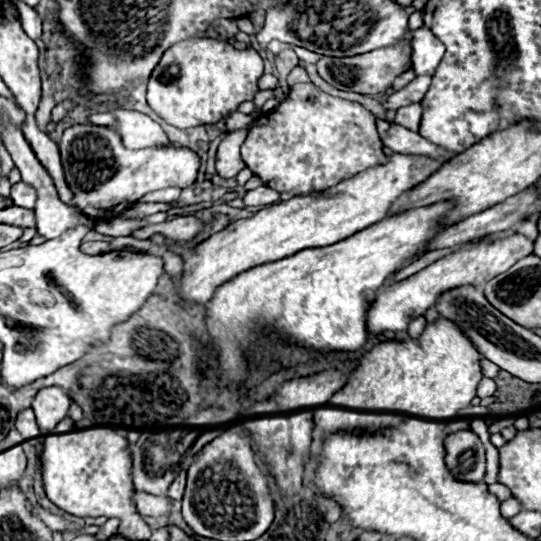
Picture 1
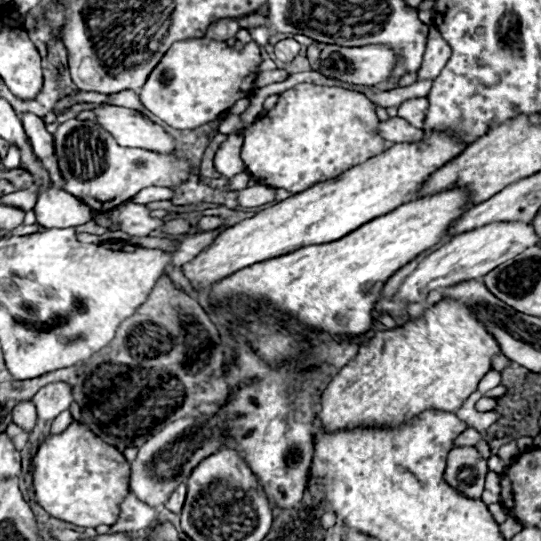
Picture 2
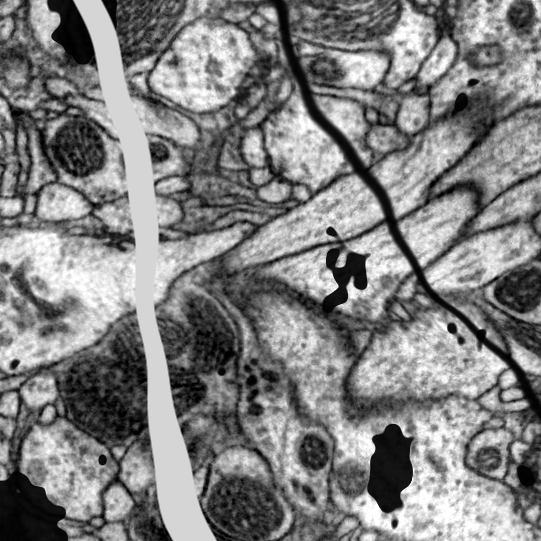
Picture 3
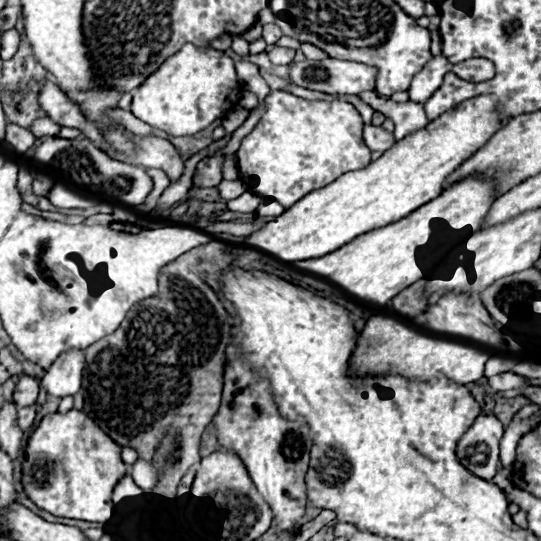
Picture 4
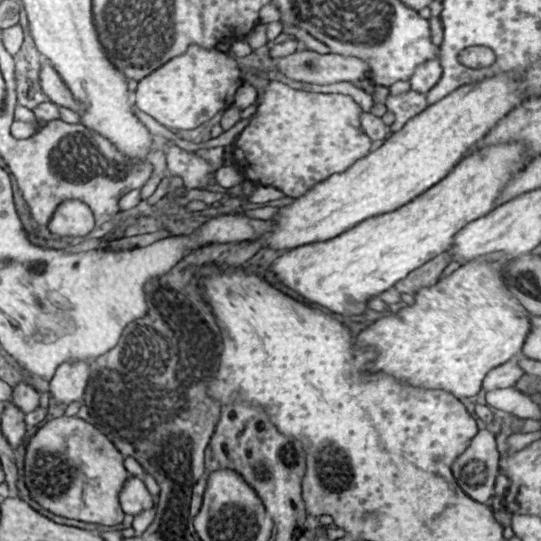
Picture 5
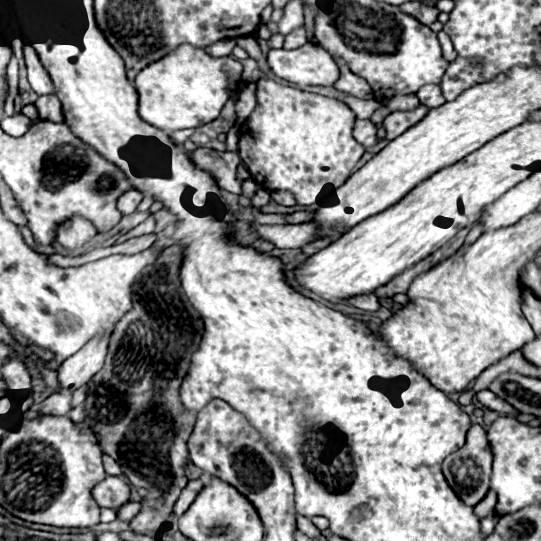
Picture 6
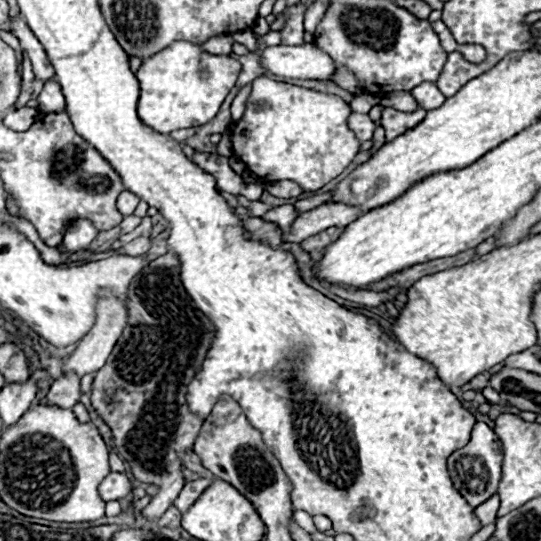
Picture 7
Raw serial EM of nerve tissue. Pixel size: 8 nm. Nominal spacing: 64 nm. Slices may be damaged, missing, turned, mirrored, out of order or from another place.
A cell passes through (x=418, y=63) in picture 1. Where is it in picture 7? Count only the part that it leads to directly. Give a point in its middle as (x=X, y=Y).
(x=427, y=94)

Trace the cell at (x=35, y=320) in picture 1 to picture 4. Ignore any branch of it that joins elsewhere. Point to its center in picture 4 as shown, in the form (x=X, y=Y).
(x=57, y=285)

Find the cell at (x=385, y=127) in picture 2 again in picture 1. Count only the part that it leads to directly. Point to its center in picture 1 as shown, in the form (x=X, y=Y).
(x=399, y=140)

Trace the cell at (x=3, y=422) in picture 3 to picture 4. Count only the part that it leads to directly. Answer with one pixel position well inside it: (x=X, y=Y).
(x=25, y=417)

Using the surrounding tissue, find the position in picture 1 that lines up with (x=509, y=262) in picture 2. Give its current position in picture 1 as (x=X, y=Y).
(x=509, y=273)

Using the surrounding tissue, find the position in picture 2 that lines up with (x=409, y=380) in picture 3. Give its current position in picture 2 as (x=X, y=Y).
(x=392, y=386)

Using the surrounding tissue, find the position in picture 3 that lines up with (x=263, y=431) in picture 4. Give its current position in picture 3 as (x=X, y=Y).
(x=280, y=434)

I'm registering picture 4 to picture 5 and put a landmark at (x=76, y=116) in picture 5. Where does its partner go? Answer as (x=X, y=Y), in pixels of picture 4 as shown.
(x=69, y=130)

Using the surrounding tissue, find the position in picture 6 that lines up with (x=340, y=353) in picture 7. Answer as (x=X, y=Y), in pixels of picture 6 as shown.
(x=337, y=354)

